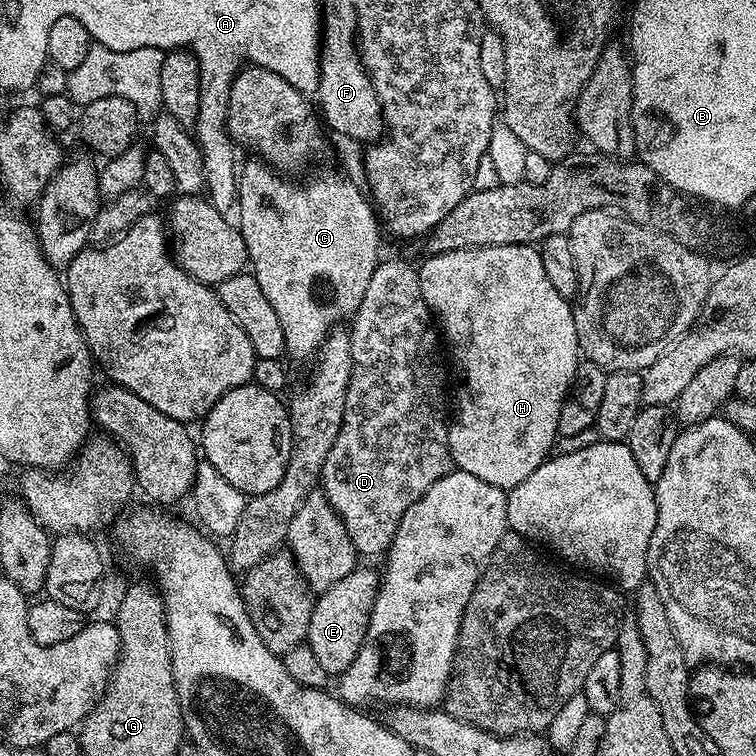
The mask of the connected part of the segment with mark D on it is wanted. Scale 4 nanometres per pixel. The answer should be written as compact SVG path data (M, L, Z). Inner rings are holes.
M381 259L376 265L374 274L370 278L370 286L366 286L366 298L362 298L362 306L358 306L356 315L351 317L350 335L352 338L352 373L348 379L346 390L346 406L342 414L342 430L338 430L338 438L334 438L334 446L330 446L330 454L324 463L324 469L320 475L322 491L330 506L342 518L342 526L346 526L346 534L354 542L357 553L364 556L383 557L392 547L392 539L398 530L398 522L402 522L402 514L438 482L448 472L453 471L454 465L450 446L448 445L448 425L450 423L450 400L444 397L444 364L440 361L440 348L442 352L442 340L438 335L437 325L434 323L433 313L429 312L426 302L422 298L422 286L420 285L420 273L415 267L411 268L404 260Z

